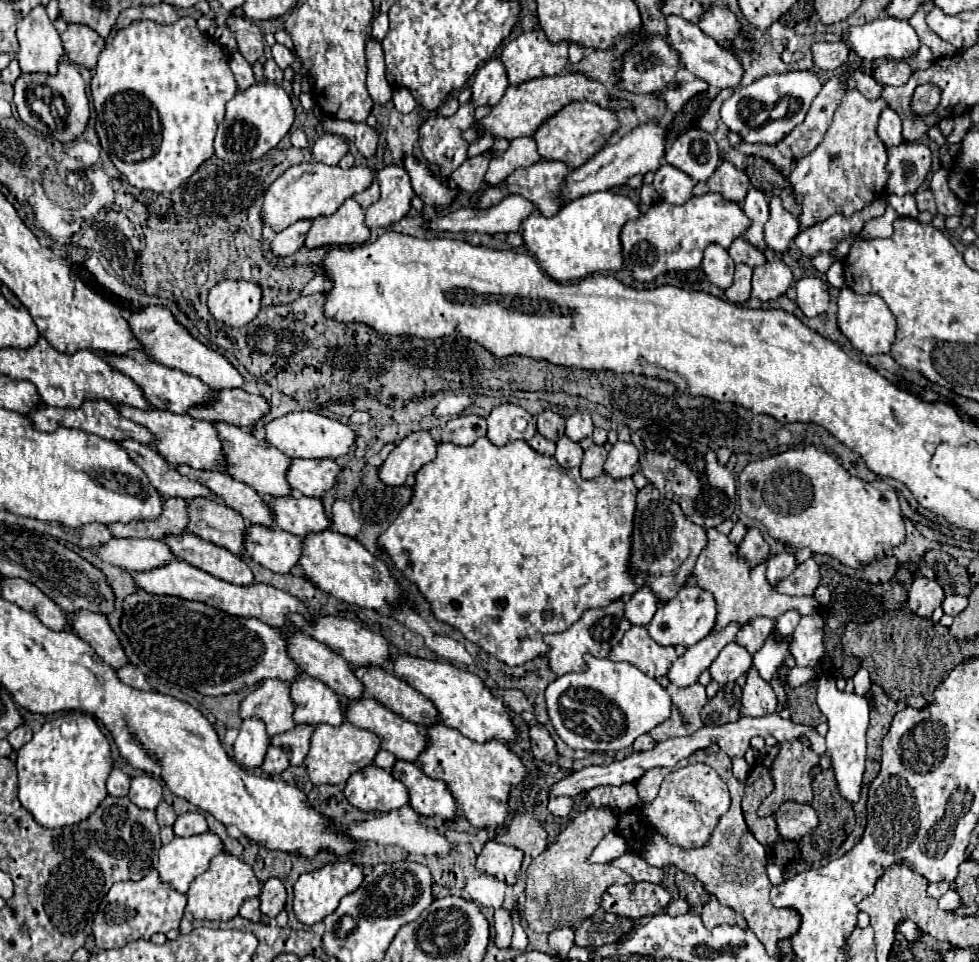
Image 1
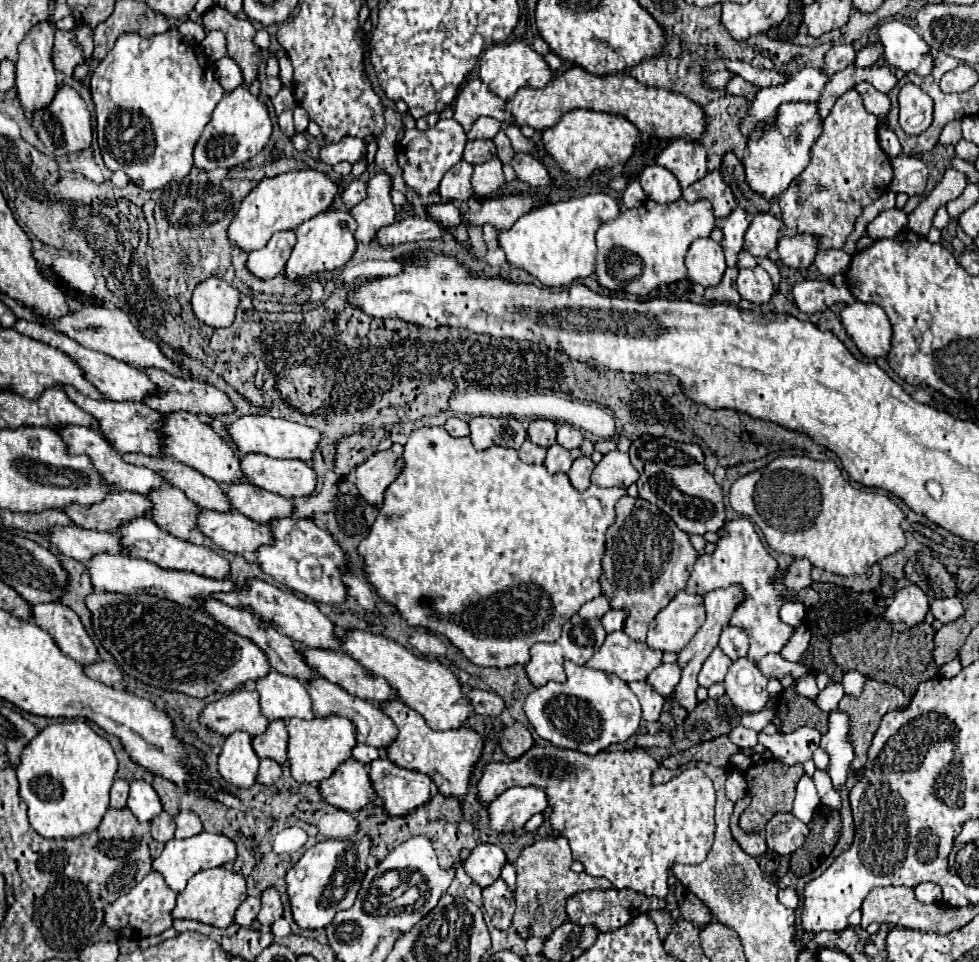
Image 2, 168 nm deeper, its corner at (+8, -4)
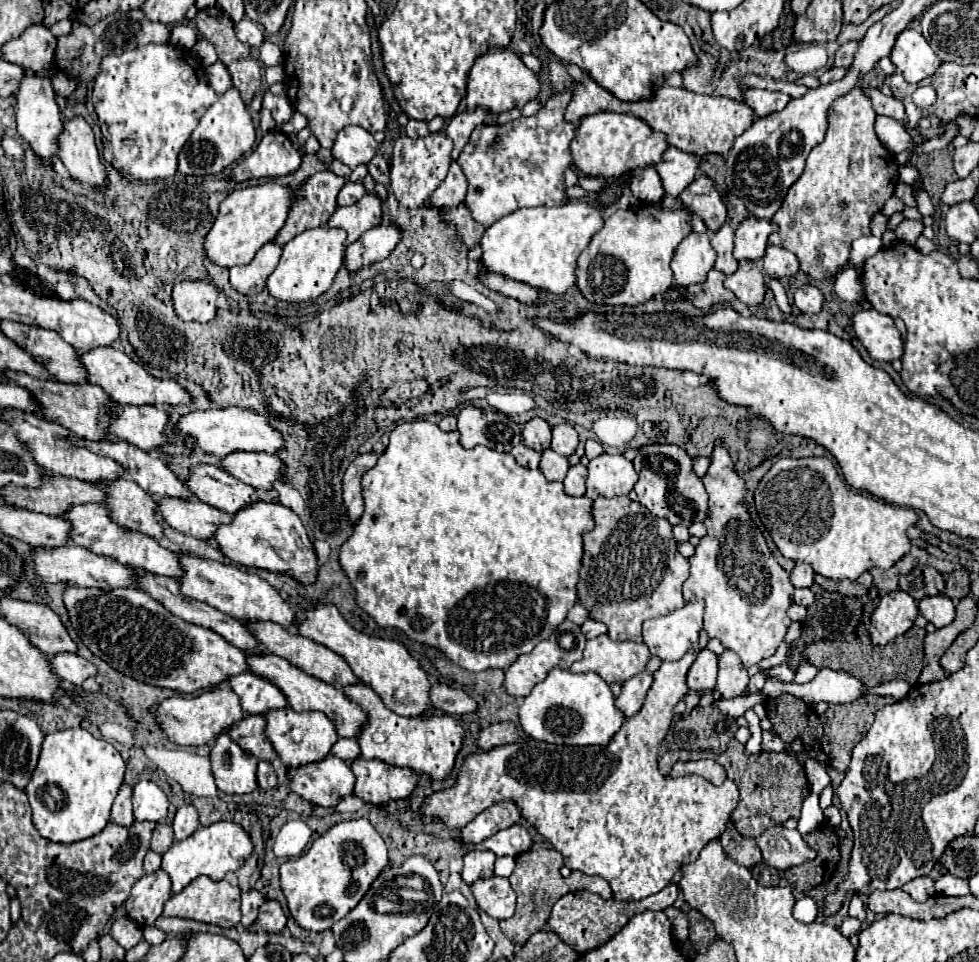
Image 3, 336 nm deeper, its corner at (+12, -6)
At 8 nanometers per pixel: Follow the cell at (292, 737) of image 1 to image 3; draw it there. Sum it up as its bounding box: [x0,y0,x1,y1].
[226,714,276,762]

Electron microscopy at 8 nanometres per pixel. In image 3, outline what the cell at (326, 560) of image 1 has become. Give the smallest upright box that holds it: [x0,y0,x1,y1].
[214,502,318,584]

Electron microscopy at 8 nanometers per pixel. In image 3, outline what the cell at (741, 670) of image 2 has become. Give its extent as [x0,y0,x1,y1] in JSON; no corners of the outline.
[716,650,748,698]

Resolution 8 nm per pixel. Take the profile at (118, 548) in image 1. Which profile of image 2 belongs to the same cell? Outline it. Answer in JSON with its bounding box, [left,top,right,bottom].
[48,526,128,564]

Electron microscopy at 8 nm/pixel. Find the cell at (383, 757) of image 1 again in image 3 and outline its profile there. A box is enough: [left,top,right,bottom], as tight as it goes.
[330,738,360,762]

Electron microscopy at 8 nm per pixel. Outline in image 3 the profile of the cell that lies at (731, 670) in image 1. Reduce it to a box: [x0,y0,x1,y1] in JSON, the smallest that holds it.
[686,648,718,690]

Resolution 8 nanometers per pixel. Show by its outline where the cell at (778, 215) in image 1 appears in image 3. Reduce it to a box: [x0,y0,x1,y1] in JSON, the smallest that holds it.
[734,216,778,260]

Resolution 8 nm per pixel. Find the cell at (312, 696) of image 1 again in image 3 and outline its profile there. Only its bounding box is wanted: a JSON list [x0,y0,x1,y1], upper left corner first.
[228,672,286,714]

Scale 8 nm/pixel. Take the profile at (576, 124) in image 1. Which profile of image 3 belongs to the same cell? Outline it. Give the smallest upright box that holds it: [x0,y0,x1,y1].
[570,112,670,178]

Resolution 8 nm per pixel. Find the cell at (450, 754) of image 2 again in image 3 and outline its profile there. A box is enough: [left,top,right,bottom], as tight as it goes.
[342,684,464,780]

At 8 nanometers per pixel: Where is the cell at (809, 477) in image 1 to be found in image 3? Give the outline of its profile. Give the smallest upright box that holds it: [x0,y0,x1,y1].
[754,458,918,580]

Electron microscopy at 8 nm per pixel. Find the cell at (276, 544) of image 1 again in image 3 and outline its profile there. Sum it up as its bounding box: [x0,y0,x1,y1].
[156,498,232,540]

